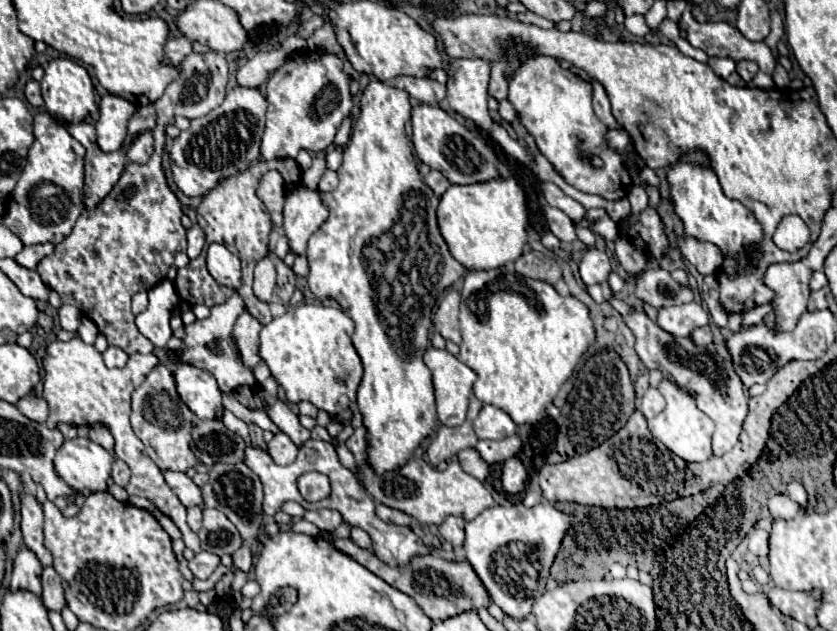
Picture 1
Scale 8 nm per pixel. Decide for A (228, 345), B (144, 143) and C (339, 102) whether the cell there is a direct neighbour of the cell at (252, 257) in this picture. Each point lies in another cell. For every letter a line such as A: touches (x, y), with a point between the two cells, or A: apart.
A: touches (242, 300)
B: apart
C: touches (277, 159)

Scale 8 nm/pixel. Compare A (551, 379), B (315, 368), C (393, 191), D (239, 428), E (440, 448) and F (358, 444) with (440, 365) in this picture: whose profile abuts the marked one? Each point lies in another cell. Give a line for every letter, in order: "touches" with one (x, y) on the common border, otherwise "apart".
A: touches (469, 367)
B: apart
C: touches (432, 383)
D: apart
E: touches (462, 422)
F: apart

